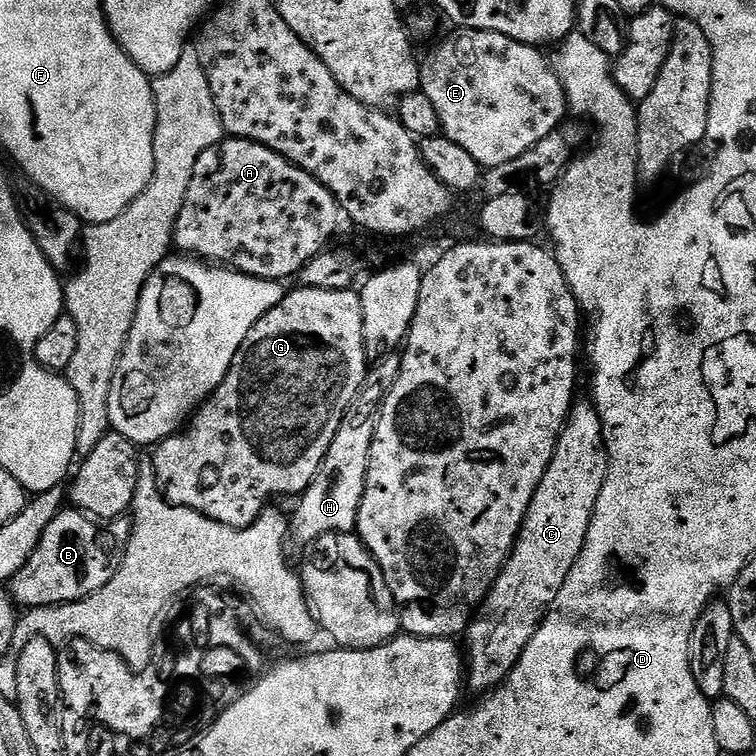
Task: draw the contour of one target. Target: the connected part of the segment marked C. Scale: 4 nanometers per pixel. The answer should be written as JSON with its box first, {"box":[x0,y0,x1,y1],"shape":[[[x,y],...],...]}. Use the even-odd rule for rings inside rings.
{"box":[462,403,608,694],"shape":[[[573,403],[572,411],[568,413],[568,423],[558,438],[554,458],[550,458],[550,466],[546,466],[546,474],[542,474],[542,482],[538,482],[538,490],[526,510],[516,544],[498,578],[492,583],[491,590],[484,595],[484,601],[476,609],[468,624],[468,631],[463,633],[462,655],[466,661],[466,684],[479,694],[487,694],[500,687],[512,673],[518,658],[522,658],[522,650],[530,646],[530,638],[534,638],[554,598],[558,598],[562,582],[566,582],[570,570],[574,570],[574,562],[578,562],[578,554],[586,542],[594,506],[598,502],[598,494],[602,494],[608,473],[608,451],[604,445],[600,415],[595,403],[587,403]]]}

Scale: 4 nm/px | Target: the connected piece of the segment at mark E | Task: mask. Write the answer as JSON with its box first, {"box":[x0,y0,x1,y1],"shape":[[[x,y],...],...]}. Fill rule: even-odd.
{"box":[419,28,569,169],"shape":[[[461,28],[452,30],[428,57],[423,57],[419,91],[430,98],[437,111],[440,132],[448,136],[450,142],[462,146],[470,158],[479,162],[481,169],[502,166],[502,162],[514,162],[514,158],[526,154],[530,146],[538,146],[546,134],[565,123],[569,109],[564,87],[552,68],[551,59],[540,52],[543,51],[537,45],[506,38],[506,34]]]}

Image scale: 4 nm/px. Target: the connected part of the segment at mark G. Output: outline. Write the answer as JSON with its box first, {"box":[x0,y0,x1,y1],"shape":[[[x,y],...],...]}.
{"box":[150,286,370,528],"shape":[[[296,286],[293,292],[291,289],[282,298],[282,302],[278,302],[278,306],[274,306],[274,310],[266,313],[254,326],[254,330],[246,334],[246,342],[242,342],[226,378],[222,378],[222,382],[212,391],[212,395],[193,412],[192,419],[186,427],[166,438],[161,444],[155,445],[153,452],[156,453],[151,453],[150,459],[156,471],[156,484],[160,488],[160,493],[174,506],[189,508],[219,524],[231,528],[250,527],[260,517],[260,513],[269,507],[270,502],[275,501],[272,500],[275,496],[296,498],[310,487],[312,479],[319,474],[320,467],[324,465],[324,459],[330,450],[330,442],[334,442],[334,434],[338,434],[350,402],[354,402],[354,398],[360,393],[360,387],[364,385],[369,367],[370,357],[366,354],[362,338],[362,302],[359,291],[336,291],[303,286]]]}

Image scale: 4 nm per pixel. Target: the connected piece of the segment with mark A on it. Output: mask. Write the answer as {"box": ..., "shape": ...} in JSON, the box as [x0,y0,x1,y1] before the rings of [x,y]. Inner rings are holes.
{"box":[172,138,342,282],"shape":[[[225,138],[220,143],[210,146],[210,150],[206,150],[198,158],[198,166],[194,166],[194,178],[190,178],[190,190],[186,190],[186,202],[182,202],[182,210],[178,214],[178,222],[174,226],[172,242],[181,253],[203,258],[217,266],[230,268],[233,272],[257,276],[263,280],[284,282],[287,281],[287,276],[295,277],[315,256],[320,255],[329,247],[328,239],[335,234],[340,220],[342,221],[340,205],[337,204],[334,194],[330,194],[330,190],[326,190],[326,186],[322,186],[322,182],[318,182],[318,178],[314,178],[306,170],[292,164],[286,157],[278,155],[274,150],[261,144],[255,144],[253,140]]]}

